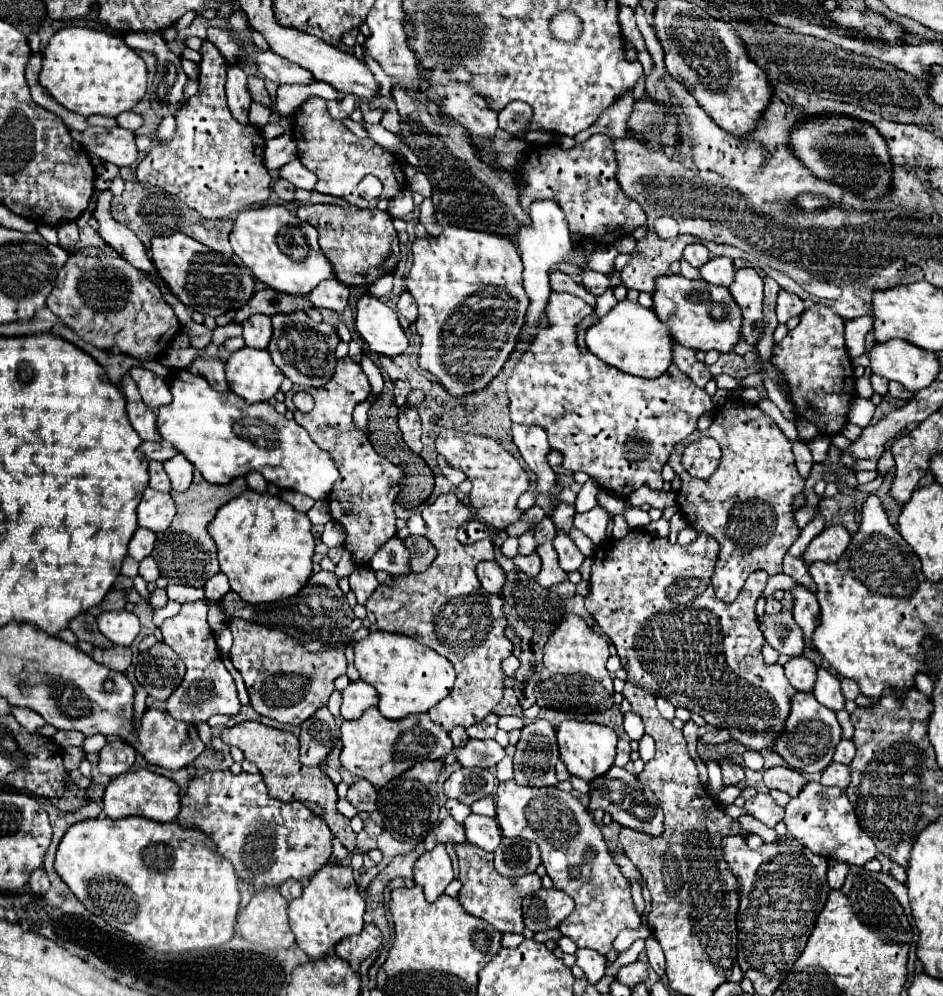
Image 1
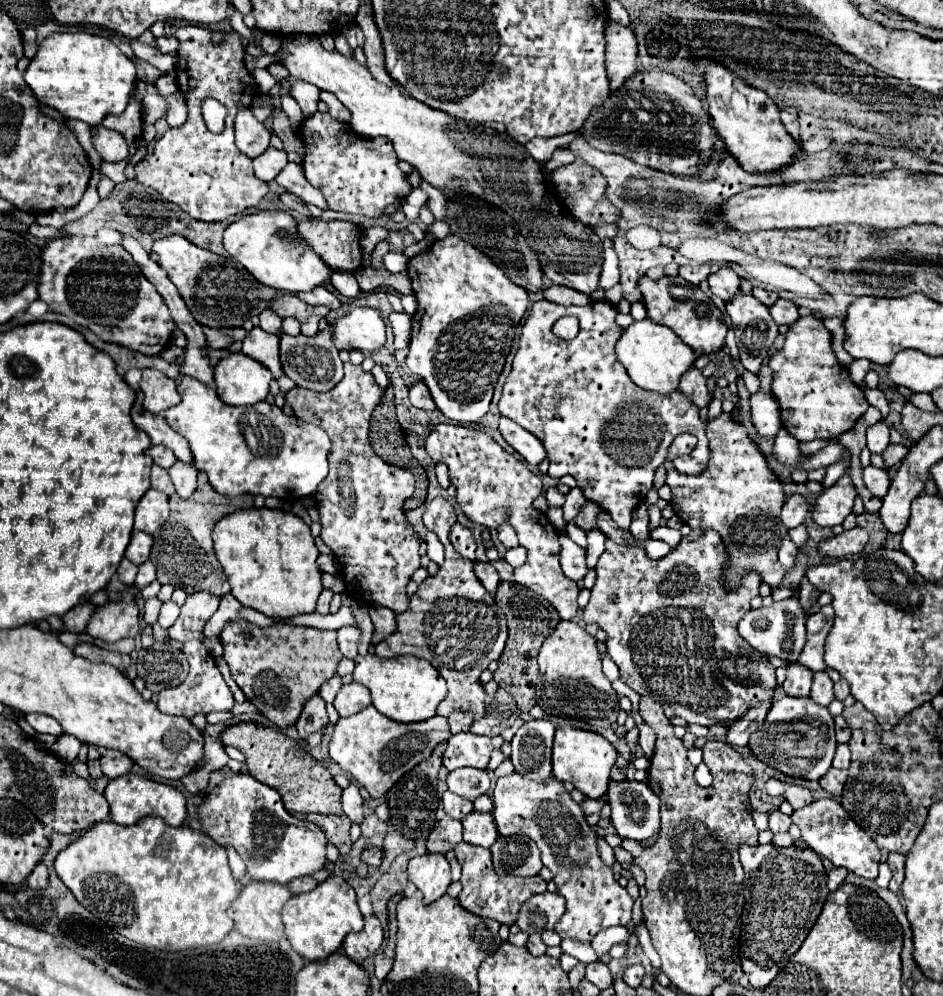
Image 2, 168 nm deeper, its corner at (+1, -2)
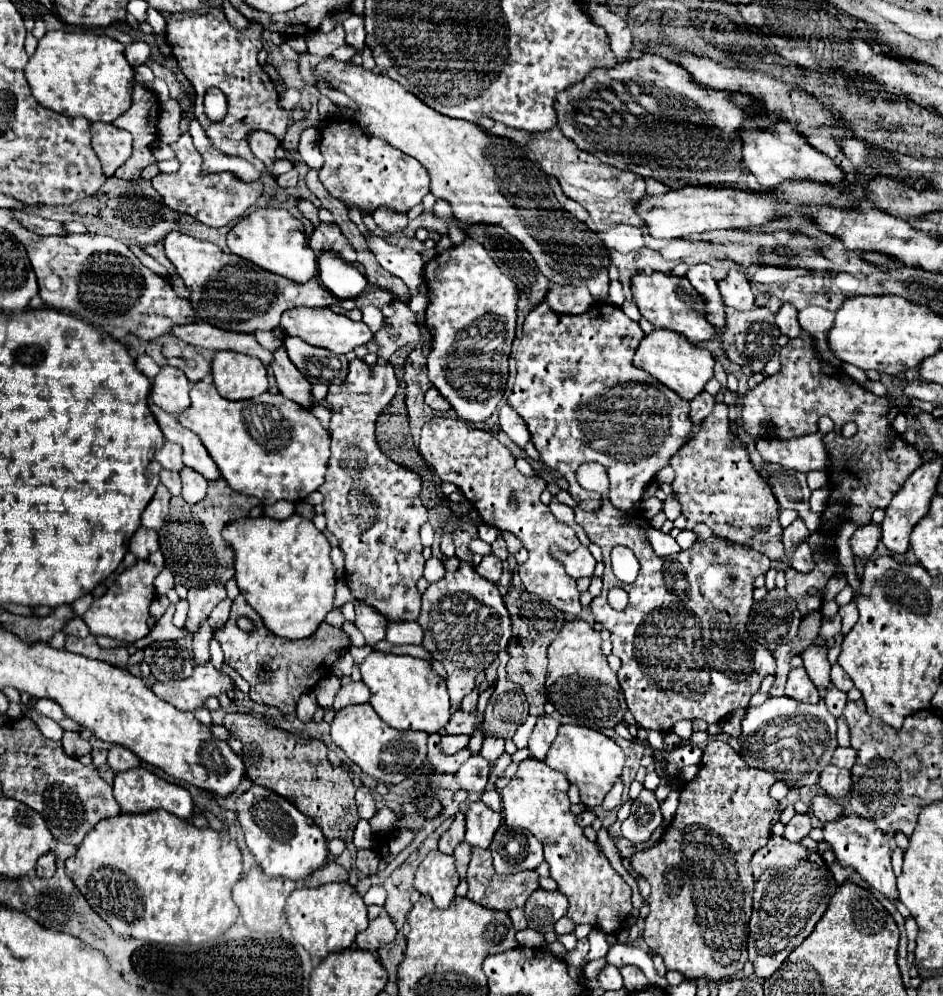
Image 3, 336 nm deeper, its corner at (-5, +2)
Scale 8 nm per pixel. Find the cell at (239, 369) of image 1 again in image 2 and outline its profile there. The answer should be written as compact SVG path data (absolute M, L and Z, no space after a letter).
M228 354L214 368L214 382L218 396L228 406L252 406L270 394L272 372L250 356Z

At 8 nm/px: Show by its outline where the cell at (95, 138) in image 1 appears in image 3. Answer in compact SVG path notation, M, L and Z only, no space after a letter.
M94 122L90 126L92 150L96 152L106 176L112 176L132 154L132 136L126 130L118 130L106 122Z

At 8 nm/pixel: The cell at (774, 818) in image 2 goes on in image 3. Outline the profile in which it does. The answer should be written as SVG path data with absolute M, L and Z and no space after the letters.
M796 814L788 824L786 824L786 832L784 838L790 842L800 842L802 838L806 838L812 830L812 822L806 814Z

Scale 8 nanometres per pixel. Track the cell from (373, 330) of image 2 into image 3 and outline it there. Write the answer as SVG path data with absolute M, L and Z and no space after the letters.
M294 308L294 310L286 310L282 314L280 326L286 332L286 336L298 336L304 342L308 342L310 346L326 348L334 354L348 354L350 350L354 350L360 344L366 344L374 336L364 322L354 322L354 320L342 316L342 314L334 314L330 308Z

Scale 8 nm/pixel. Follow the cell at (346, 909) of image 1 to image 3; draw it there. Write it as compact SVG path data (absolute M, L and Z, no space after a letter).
M330 882L318 888L296 888L288 896L286 914L294 940L302 944L306 952L318 958L326 958L332 952L342 952L350 948L354 944L354 936L368 924L366 904L348 882Z

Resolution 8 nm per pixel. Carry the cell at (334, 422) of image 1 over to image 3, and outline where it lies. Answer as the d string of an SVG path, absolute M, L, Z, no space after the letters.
M378 358L376 366L368 366L362 360L350 362L350 372L344 384L332 384L328 388L326 400L332 402L332 456L326 470L326 480L318 488L324 496L324 516L328 520L328 530L338 538L340 548L346 556L346 584L354 596L376 612L380 612L388 622L410 622L418 620L420 612L420 592L416 582L424 570L422 542L418 536L420 526L428 520L428 510L420 500L422 480L416 472L392 462L380 448L374 436L374 424L378 414L390 404L398 390L398 380L394 376L394 368L388 360Z

